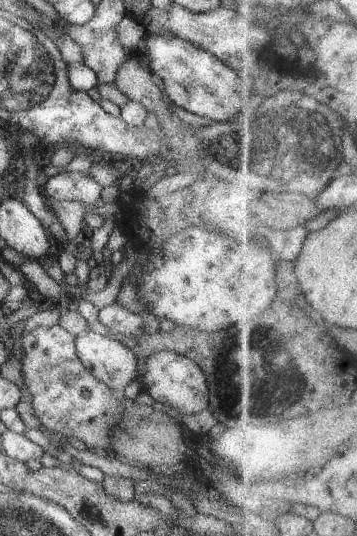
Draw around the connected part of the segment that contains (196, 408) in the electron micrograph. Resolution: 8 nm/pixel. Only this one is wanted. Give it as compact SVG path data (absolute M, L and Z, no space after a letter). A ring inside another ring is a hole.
M171 351L151 353L146 361L146 373L139 377L140 383L154 401L178 409L180 414L194 415L209 407L209 383L205 371L185 355Z

